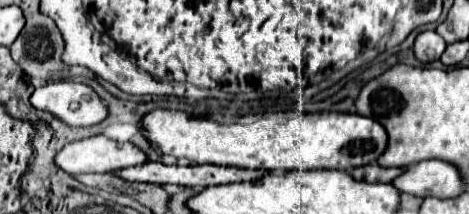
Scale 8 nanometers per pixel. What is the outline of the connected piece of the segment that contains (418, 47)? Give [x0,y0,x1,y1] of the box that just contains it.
[413,31,447,63]

